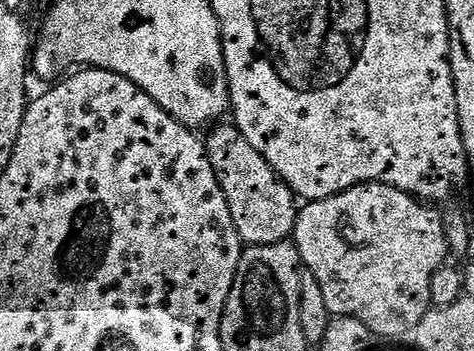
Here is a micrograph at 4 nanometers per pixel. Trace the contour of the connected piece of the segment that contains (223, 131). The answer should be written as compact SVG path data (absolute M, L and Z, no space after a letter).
M223 121L212 126L206 132L205 142L207 156L229 201L229 213L240 240L253 247L288 242L294 236L299 216L297 196L290 185L276 175L273 165L269 165L249 141L245 141L234 122Z

